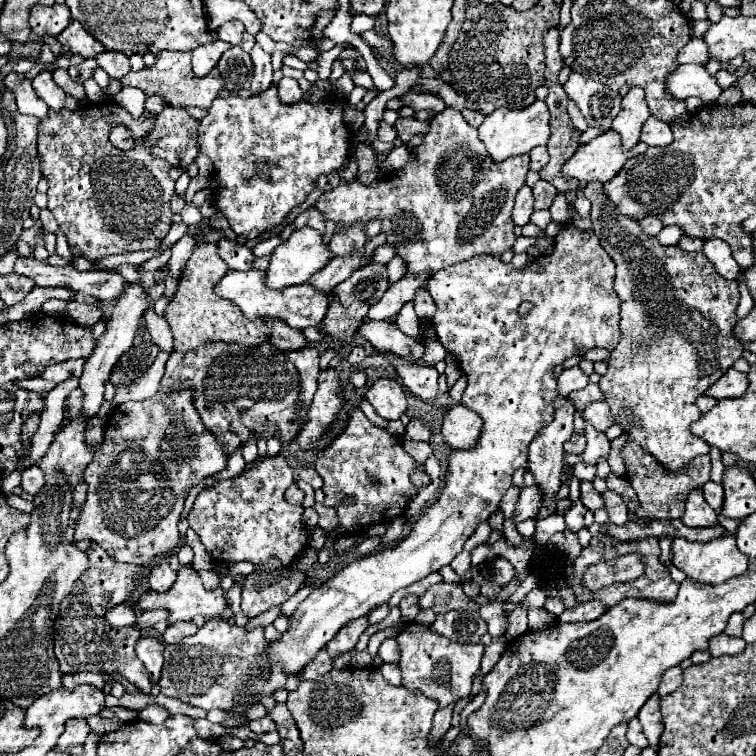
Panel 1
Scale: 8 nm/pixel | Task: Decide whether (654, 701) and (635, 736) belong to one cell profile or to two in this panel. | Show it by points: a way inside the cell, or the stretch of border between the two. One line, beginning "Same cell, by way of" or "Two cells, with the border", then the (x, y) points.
Two cells, with the border (637, 717), (640, 720), (644, 735), (646, 736), (646, 739), (648, 739), (649, 741), (649, 746)

